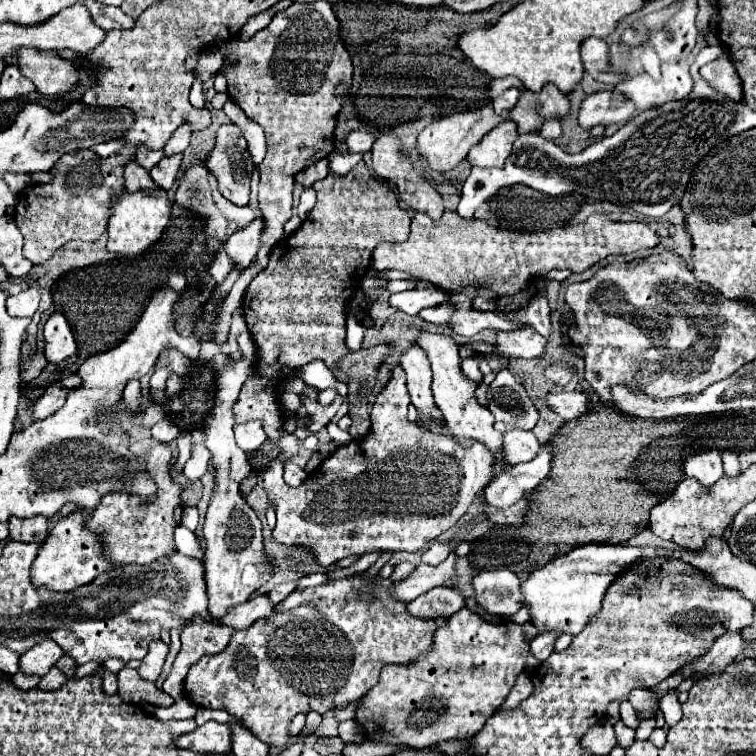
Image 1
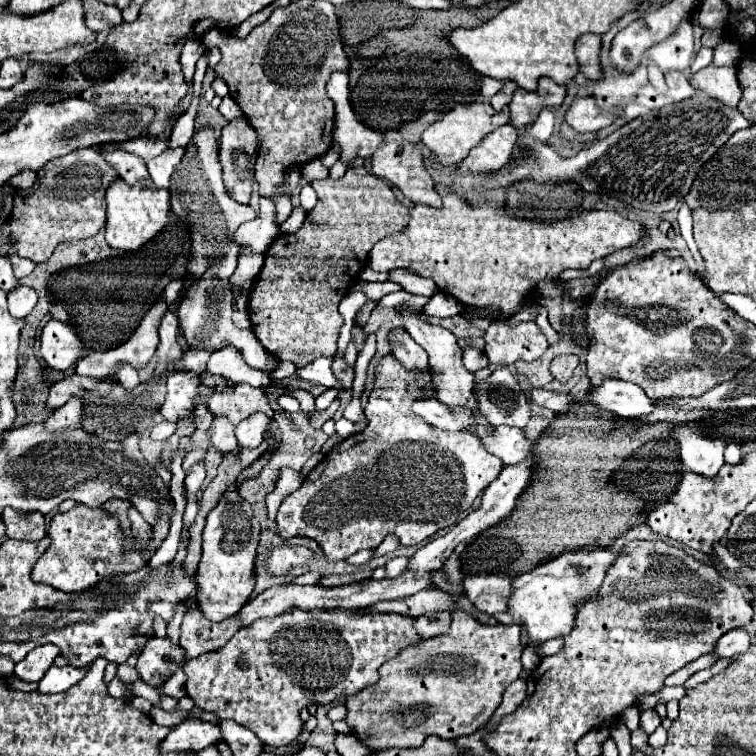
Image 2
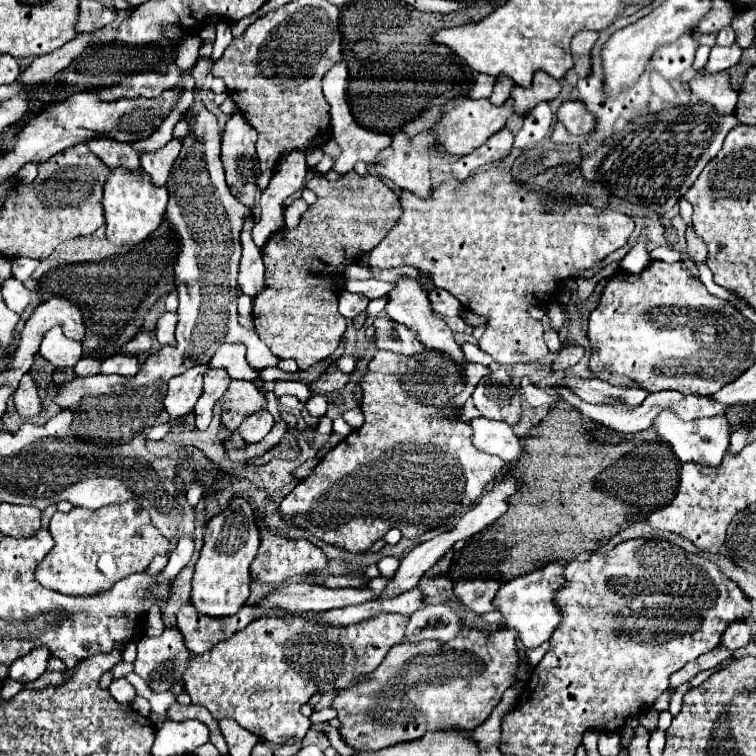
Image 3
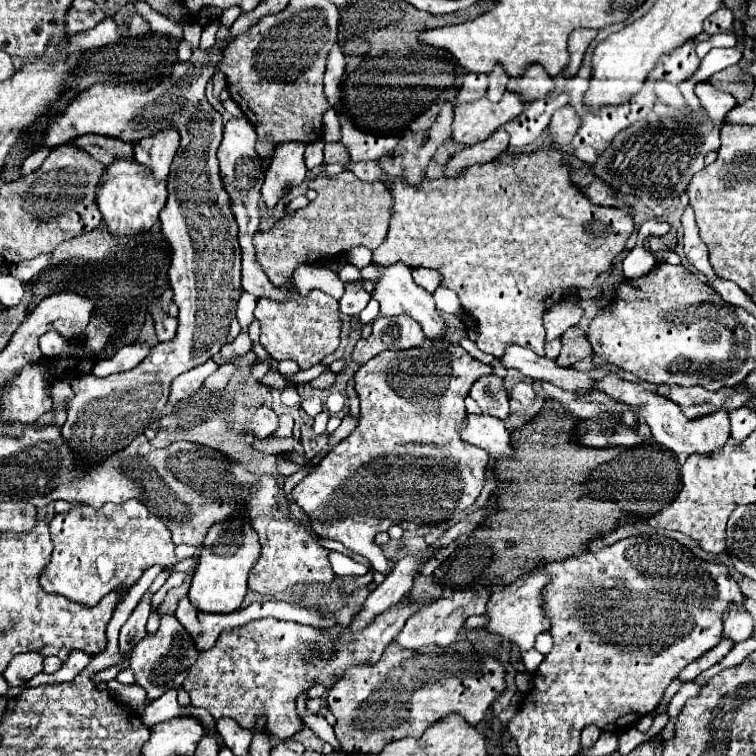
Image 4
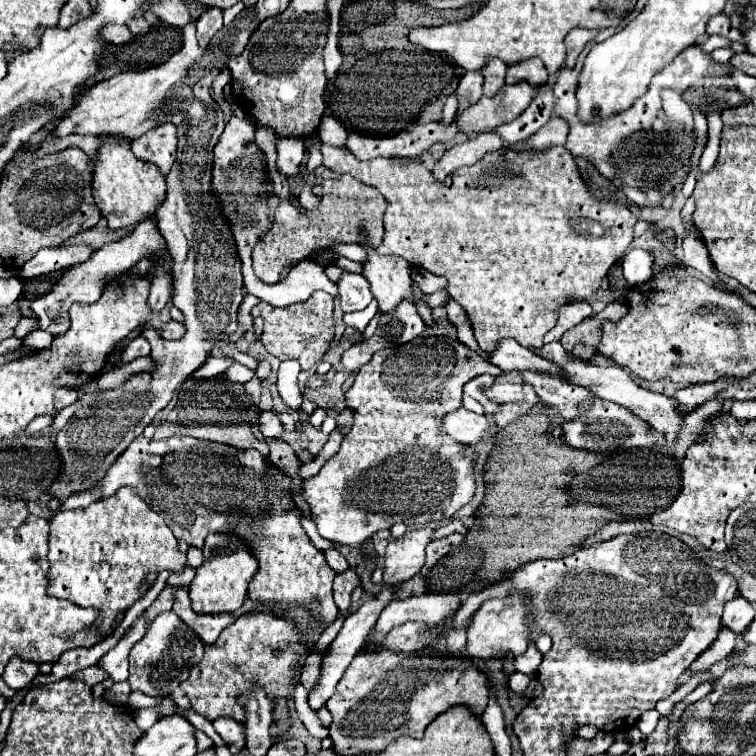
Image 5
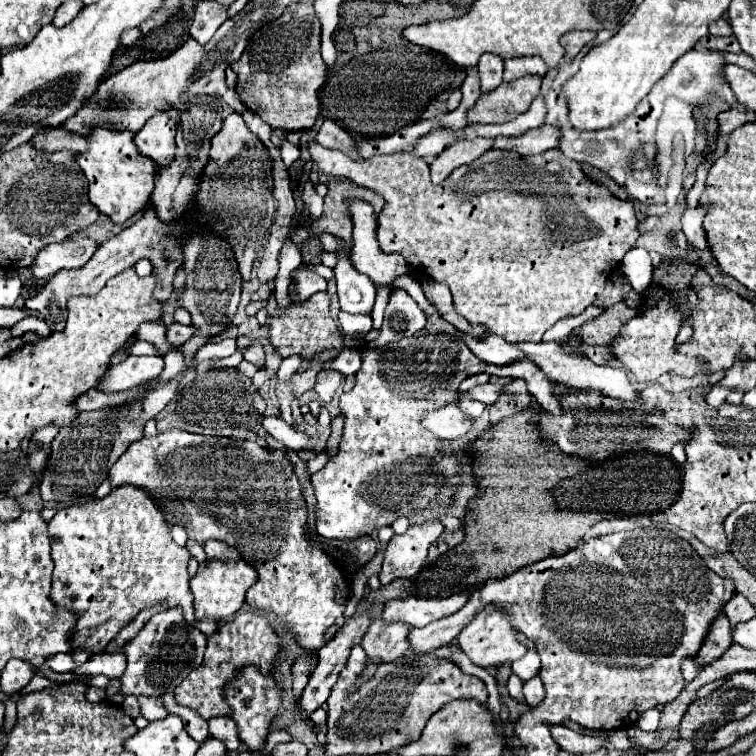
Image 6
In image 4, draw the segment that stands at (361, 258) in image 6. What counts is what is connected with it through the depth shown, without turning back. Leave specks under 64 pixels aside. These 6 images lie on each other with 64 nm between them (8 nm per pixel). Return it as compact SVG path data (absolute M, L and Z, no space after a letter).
M372 264L372 266L378 268L378 272L380 272L380 276L374 280L374 292L372 292L372 298L376 298L380 302L380 314L398 316L398 314L406 312L422 324L426 338L442 338L446 332L446 324L436 312L432 294L428 294L424 288L414 284L414 280L410 276L410 268L406 264L390 264L390 268L380 268L380 264Z

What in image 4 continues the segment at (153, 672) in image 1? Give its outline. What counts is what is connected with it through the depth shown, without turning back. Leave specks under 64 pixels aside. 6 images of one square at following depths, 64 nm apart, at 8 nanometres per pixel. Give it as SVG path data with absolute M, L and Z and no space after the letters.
M164 614L160 618L160 628L154 634L146 634L130 652L130 670L134 672L136 684L142 686L150 700L160 698L166 690L180 688L184 678L188 676L188 668L198 658L198 648L192 644L192 638L184 630L184 626L178 624L174 614Z

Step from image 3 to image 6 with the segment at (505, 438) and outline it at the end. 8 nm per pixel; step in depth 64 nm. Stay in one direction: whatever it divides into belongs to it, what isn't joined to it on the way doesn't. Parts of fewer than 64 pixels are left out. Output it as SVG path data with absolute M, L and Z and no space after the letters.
M446 404L434 412L426 412L420 420L422 428L430 430L436 438L456 440L462 438L472 424L472 418L464 416L454 404Z

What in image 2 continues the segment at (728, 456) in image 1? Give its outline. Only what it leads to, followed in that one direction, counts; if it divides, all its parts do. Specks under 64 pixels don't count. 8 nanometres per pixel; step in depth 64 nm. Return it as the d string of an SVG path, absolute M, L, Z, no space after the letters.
M734 440L734 442L728 442L726 446L726 462L732 464L732 462L740 462L742 458L742 442Z

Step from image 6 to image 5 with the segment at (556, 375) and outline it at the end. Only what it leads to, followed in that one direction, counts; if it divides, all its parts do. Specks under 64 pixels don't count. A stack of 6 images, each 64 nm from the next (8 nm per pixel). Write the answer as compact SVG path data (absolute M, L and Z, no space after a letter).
M550 342L550 344L544 344L542 348L536 350L538 356L544 356L546 360L552 360L552 364L560 364L560 368L564 368L564 372L568 372L568 382L570 384L576 384L576 386L582 386L582 388L588 388L594 396L602 398L602 400L610 400L614 404L620 404L620 406L626 406L630 408L634 414L642 416L646 422L650 422L658 432L666 434L666 440L668 444L674 444L674 440L678 438L680 434L680 428L682 428L682 418L676 414L672 402L664 396L664 394L654 394L642 386L638 386L634 382L634 378L622 370L620 366L610 366L610 368L600 368L600 366L594 366L590 364L588 360L582 360L582 358L576 358L576 356L570 356L564 346L560 342Z

